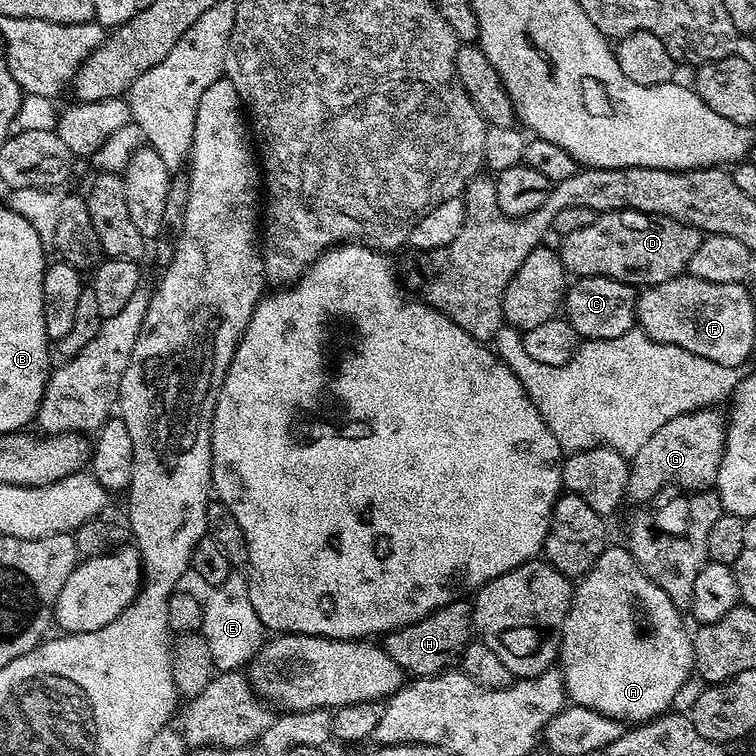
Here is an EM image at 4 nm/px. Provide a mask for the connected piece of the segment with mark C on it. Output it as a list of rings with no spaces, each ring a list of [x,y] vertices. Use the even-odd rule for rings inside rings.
[[[582,276],[573,279],[564,293],[562,312],[574,326],[577,337],[585,341],[613,340],[633,331],[636,323],[637,289],[626,282],[601,276]]]

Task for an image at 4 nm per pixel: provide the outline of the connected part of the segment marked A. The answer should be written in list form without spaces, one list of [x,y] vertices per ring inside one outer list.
[[[605,547],[604,553],[598,558],[598,562],[594,562],[591,570],[586,575],[579,577],[578,583],[575,585],[572,594],[572,605],[568,611],[564,631],[560,637],[558,668],[564,678],[564,691],[567,699],[572,704],[581,704],[590,710],[598,710],[602,714],[621,722],[647,722],[655,720],[657,716],[665,715],[675,705],[672,703],[675,702],[676,695],[683,690],[684,683],[688,680],[688,675],[691,677],[694,672],[692,636],[690,632],[684,629],[684,620],[680,616],[683,616],[681,609],[676,608],[674,602],[670,602],[670,598],[666,598],[666,594],[663,593],[662,589],[654,586],[654,582],[650,582],[650,578],[646,578],[646,574],[640,569],[638,562],[633,558],[627,547]]]

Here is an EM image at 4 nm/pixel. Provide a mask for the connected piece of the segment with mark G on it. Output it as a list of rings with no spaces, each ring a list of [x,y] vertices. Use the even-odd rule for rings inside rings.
[[[713,406],[710,408],[700,408],[697,412],[678,414],[678,418],[670,418],[670,422],[666,422],[666,426],[661,426],[660,429],[654,430],[654,434],[650,434],[646,446],[642,446],[642,450],[638,450],[638,454],[634,454],[630,458],[630,463],[627,465],[627,499],[629,501],[631,499],[640,500],[636,502],[655,501],[661,493],[668,490],[663,490],[663,488],[668,488],[671,484],[676,487],[673,489],[683,490],[688,494],[711,489],[715,485],[718,466],[724,453],[724,439],[728,436],[726,416],[725,413],[723,416],[719,412],[720,410],[719,407]]]

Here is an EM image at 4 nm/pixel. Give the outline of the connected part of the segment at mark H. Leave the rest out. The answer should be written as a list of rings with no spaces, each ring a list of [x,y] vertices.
[[[467,599],[455,600],[453,604],[442,606],[426,618],[414,622],[410,626],[402,626],[398,630],[387,633],[383,637],[382,646],[400,663],[405,673],[413,677],[436,676],[445,671],[452,659],[459,657],[468,647],[474,636],[472,623],[472,606]]]

